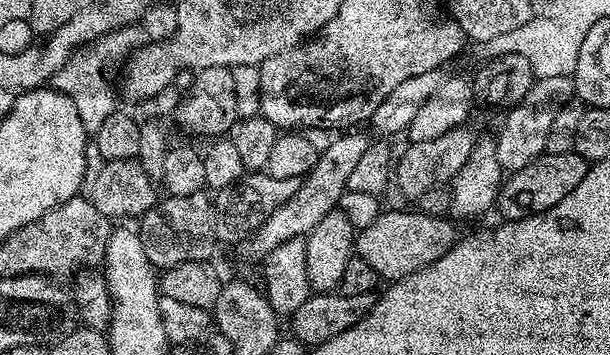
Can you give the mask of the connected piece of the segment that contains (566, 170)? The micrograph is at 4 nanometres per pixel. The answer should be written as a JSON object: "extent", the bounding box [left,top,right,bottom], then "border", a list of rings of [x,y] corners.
{"extent":[495,151,590,221],"border":[[[576,151],[572,153],[564,153],[563,155],[555,155],[554,157],[548,155],[542,155],[536,157],[534,161],[531,163],[527,163],[527,167],[523,167],[519,171],[515,171],[514,173],[508,174],[501,182],[501,190],[499,191],[499,195],[497,196],[497,204],[495,206],[496,212],[501,212],[500,215],[504,220],[507,221],[518,221],[519,219],[523,219],[524,217],[530,217],[531,215],[535,215],[536,213],[542,213],[543,211],[547,211],[551,207],[555,207],[555,203],[559,203],[559,199],[567,199],[567,195],[571,195],[571,191],[575,191],[575,187],[579,187],[579,183],[583,183],[583,175],[587,175],[587,171],[589,170],[590,162],[586,161],[585,158],[580,157]]]}

